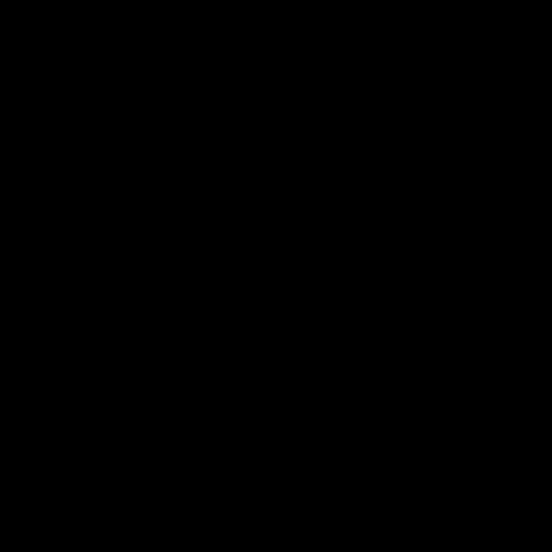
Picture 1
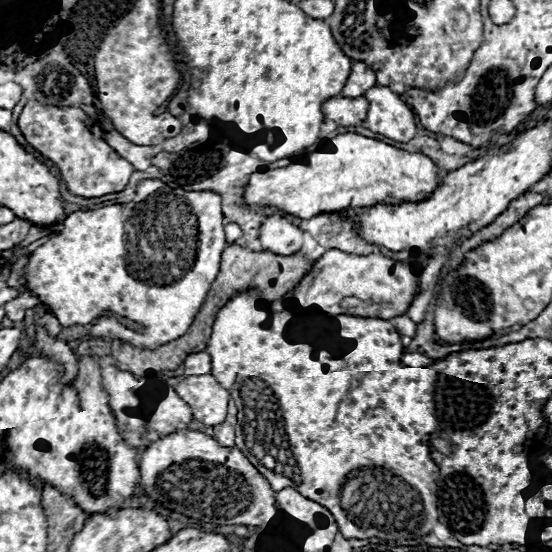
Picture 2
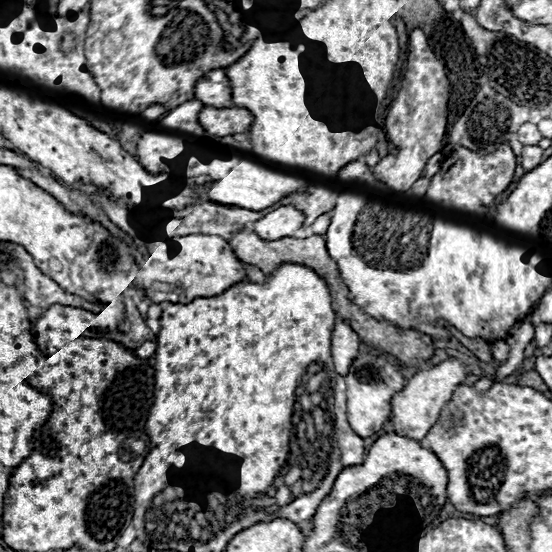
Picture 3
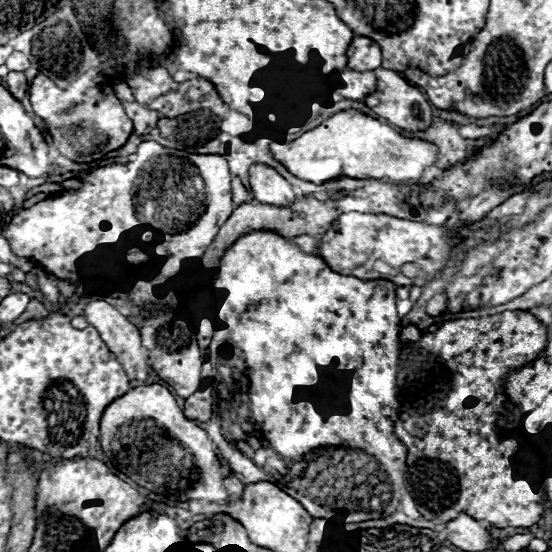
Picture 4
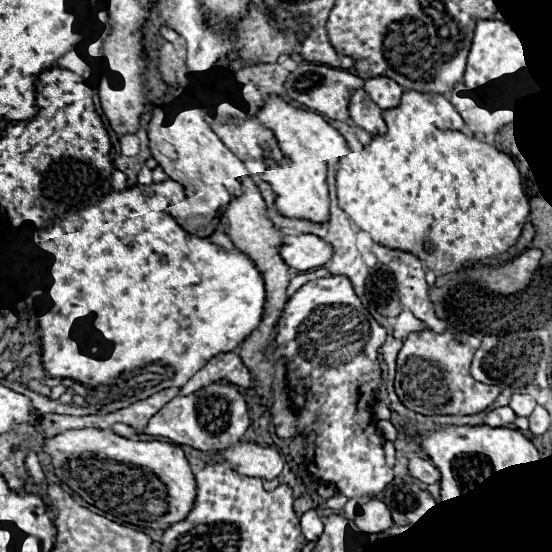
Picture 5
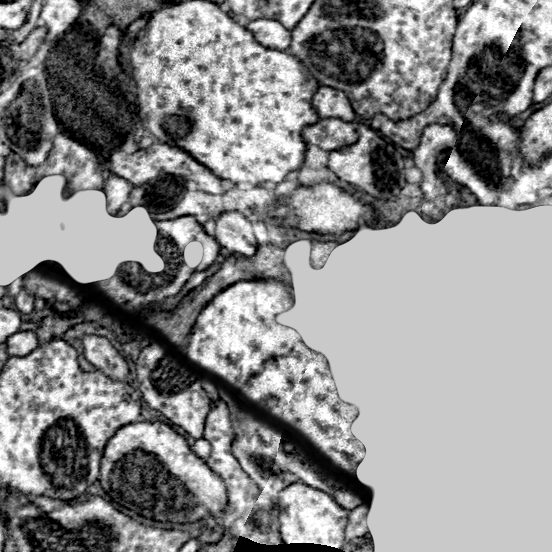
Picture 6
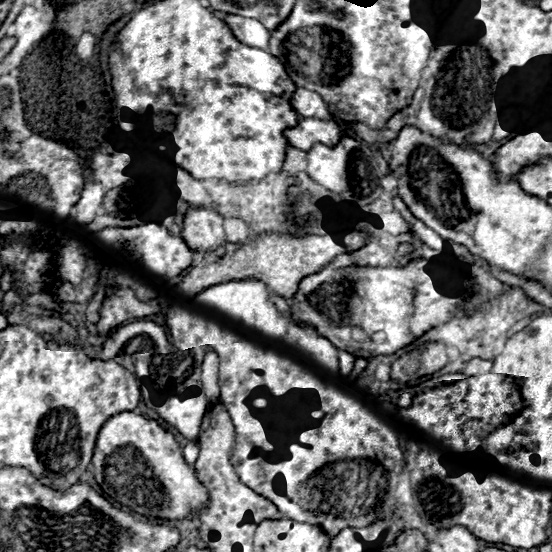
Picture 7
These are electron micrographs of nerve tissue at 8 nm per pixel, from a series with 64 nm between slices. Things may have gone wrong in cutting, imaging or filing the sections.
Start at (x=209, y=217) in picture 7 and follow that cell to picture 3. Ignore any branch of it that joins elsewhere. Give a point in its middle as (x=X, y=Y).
(x=285, y=220)

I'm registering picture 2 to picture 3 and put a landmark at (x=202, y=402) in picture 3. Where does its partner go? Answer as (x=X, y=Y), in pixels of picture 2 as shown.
(x=375, y=404)

